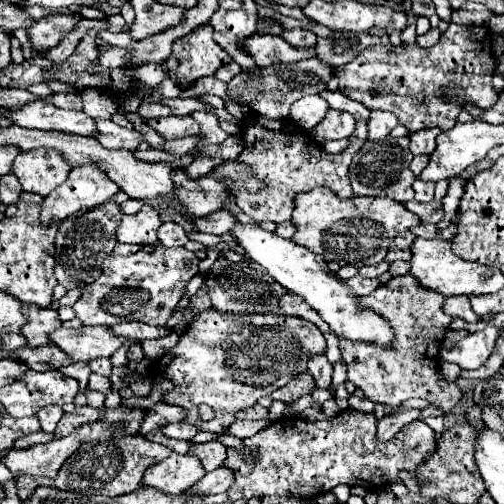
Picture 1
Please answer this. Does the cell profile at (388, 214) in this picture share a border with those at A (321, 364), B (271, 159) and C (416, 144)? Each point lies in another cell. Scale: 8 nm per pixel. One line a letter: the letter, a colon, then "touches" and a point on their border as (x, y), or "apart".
A: apart
B: touches (313, 189)
C: apart

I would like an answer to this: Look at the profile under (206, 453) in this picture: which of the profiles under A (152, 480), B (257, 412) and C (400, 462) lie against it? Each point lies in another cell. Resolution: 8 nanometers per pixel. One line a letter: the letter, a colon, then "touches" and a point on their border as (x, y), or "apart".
A: touches (198, 460)
B: apart
C: touches (225, 456)

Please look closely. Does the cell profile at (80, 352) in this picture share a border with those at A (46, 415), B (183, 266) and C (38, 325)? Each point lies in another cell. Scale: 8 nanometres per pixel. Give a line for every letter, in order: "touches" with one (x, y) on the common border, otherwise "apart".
A: apart
B: touches (97, 325)
C: touches (53, 332)

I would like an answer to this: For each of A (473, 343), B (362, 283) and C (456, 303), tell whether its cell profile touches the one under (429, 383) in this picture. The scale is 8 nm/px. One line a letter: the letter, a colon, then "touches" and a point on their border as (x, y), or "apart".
A: touches (438, 349)
B: touches (372, 292)
C: touches (444, 310)

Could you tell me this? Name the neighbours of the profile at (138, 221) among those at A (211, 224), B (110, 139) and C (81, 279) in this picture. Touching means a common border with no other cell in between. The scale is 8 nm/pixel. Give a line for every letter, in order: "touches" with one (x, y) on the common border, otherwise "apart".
A: apart
B: apart
C: touches (117, 229)

